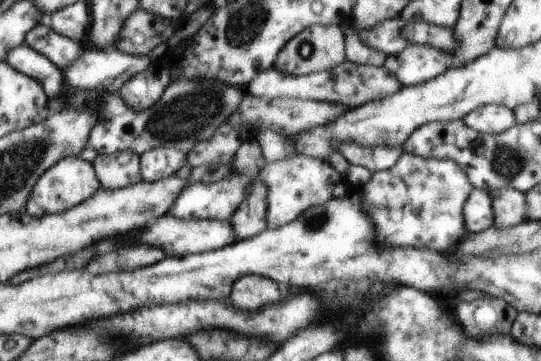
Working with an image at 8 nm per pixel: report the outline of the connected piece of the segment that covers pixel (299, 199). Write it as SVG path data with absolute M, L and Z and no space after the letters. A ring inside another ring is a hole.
M291 154L281 160L265 162L258 175L266 186L267 228L271 230L293 222L306 208L322 205L344 193L344 179L328 161L302 154Z

